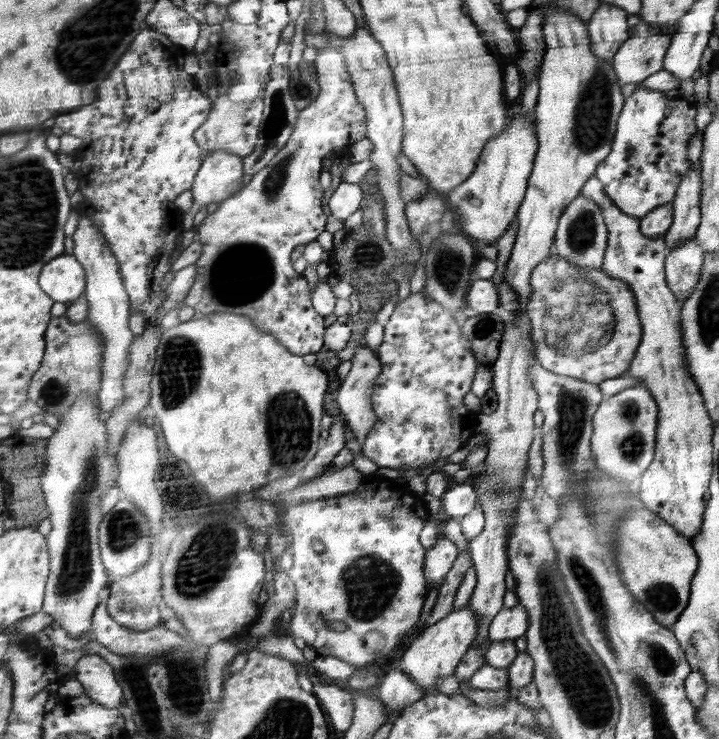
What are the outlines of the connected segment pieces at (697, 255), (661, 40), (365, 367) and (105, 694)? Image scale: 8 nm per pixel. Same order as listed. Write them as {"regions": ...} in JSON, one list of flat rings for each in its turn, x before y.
{"regions":[[[695,236,668,250,665,257,665,278,668,280,669,290,681,303,692,295,696,285,699,284,703,257,703,250]],[[641,20,634,37,618,48,612,60,618,84,638,84,663,68,663,60,671,43,670,34,660,34,655,25]],[[368,346,358,349,351,361,352,369,339,386,336,400,345,422,354,433,354,439,363,446,366,435,377,424,371,388,383,367]],[[89,654,80,660,76,665,77,680,84,686,86,694,96,699,99,703,109,707,123,707,125,700,125,687,116,678,116,668,110,664,103,656]]]}

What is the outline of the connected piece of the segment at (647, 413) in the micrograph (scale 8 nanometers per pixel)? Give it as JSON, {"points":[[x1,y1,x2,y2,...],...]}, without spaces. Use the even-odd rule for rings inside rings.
{"points":[[630,387,603,398,592,417,591,452,599,472,618,482,632,482,649,468,656,453,660,408,644,387]]}

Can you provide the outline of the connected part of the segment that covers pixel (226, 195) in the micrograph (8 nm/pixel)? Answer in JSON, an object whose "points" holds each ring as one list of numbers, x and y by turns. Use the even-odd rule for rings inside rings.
{"points":[[229,150,211,153,192,186,193,205,184,213,183,230,194,228,194,216,205,206,232,198,242,188,242,157]]}

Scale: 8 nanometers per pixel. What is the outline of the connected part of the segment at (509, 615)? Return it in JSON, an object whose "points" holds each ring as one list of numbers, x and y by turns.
{"points":[[524,606,504,607,489,624,489,640,510,641,524,637,529,628,529,611]]}

